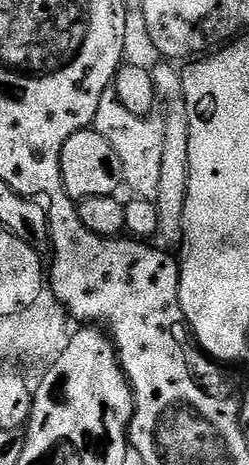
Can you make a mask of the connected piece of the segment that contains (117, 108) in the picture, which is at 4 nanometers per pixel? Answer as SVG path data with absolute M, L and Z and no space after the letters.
M109 88L104 95L100 97L98 112L94 128L118 152L118 160L124 165L123 181L128 182L139 192L145 199L155 199L156 193L159 192L159 176L162 169L162 150L164 128L159 121L155 122L155 117L134 116L134 112L126 112L122 104L116 99L115 89Z

